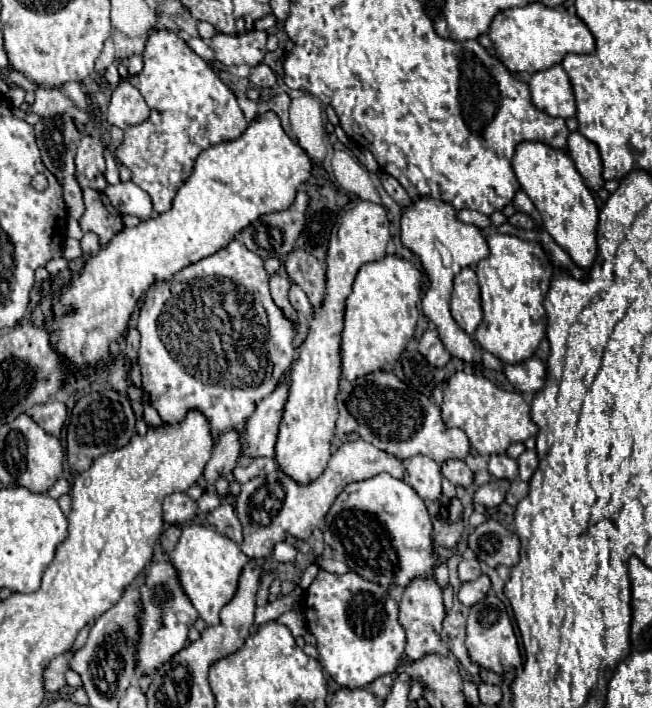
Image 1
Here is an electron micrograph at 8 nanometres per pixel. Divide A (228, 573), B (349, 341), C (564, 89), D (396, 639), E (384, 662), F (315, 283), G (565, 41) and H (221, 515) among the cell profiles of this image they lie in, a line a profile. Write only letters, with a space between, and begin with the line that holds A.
A
B
C
D E
F
G
H

